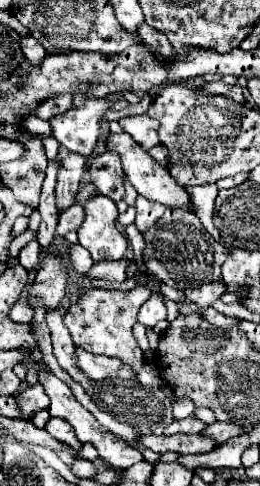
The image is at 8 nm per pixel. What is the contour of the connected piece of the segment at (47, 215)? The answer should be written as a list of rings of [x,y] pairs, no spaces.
[[[48,159],[48,169],[46,169],[46,179],[44,179],[44,187],[42,187],[42,195],[40,195],[40,215],[42,215],[42,223],[38,229],[38,241],[40,245],[48,247],[54,239],[54,231],[58,225],[58,213],[56,213],[56,201],[54,201],[54,187],[56,187],[56,173],[60,171],[60,159]]]

